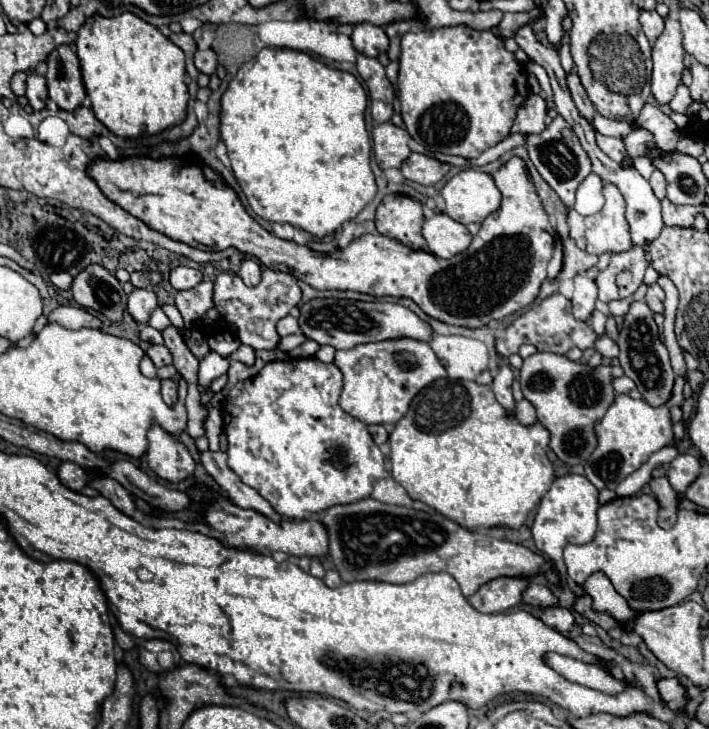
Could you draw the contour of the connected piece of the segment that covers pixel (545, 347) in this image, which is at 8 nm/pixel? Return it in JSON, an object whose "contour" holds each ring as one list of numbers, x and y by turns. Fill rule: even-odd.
{"contour":[[552,294,546,300,542,300,540,304,536,304,534,308,530,308,528,312,524,312,522,316,518,316,506,328,504,336,496,340,496,350,498,350,498,354,502,354,504,358,508,358,510,354,516,354,522,344,534,344,540,352,566,354,574,346,578,346,580,350,592,348,594,340,596,340,596,334,588,326,588,322,576,320,572,316,572,304,570,304,570,300,564,298,562,294]]}

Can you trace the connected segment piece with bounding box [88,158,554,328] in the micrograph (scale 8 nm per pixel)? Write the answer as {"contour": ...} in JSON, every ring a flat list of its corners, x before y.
{"contour":[[130,158,130,160,94,160,88,168,88,174,98,182,100,190,122,206,132,216,140,218,146,226,152,226,152,230,158,230,178,242,184,242,188,246,200,248,200,250,226,250,226,248,238,248,244,254,256,256,266,268,282,270,294,274,298,280,304,280,316,290,354,290,370,296,404,296,414,300,428,316,454,324,454,326,466,326,466,328,482,328,490,320,502,320,522,308,526,308,540,290,542,280,546,278,546,266,554,252,554,236,552,226,548,222,548,216,540,204,540,198,536,194,534,182,530,180,526,172,526,164,522,158,510,158,496,174,494,182,498,190,502,192,502,204,500,208,490,214,484,222,480,232,472,238,472,244,468,248,468,254,462,252,450,260,436,258,430,252,424,250,412,250,394,238,382,236,382,234,364,234,358,240,352,240,344,250,336,250,332,254,318,254,306,246,298,246,296,242,282,240,270,232,266,232,242,206,236,192,230,186,216,188,212,182,208,182,202,174,202,168,196,164,186,164,180,158,172,160,152,160,152,158]]}

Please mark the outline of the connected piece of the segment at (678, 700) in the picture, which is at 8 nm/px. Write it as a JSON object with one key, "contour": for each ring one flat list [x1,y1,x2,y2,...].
{"contour":[[676,678,658,680,658,690,660,690,662,700,668,704,668,708,678,710,686,704,686,690,682,688,682,684]]}

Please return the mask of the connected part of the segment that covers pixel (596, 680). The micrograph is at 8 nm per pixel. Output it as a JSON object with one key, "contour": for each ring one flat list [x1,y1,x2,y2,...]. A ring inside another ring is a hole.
{"contour":[[548,654,546,660,556,672,560,672,570,682,576,682,576,684,582,684,606,694,618,694,620,690,624,690,624,682,610,676,602,666,584,664,580,660,560,656,560,654]]}

